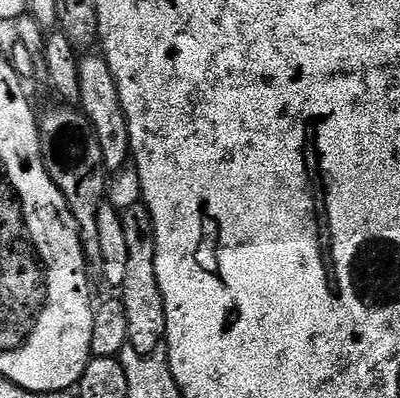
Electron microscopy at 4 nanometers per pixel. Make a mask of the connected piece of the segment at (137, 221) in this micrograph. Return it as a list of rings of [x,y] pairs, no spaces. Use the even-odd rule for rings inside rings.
[[[140,202],[121,212],[123,234],[127,237],[127,275],[123,278],[123,286],[119,290],[119,299],[126,308],[128,343],[141,355],[151,355],[165,342],[167,330],[167,314],[163,294],[159,290],[159,278],[155,274],[155,226],[145,203]]]

